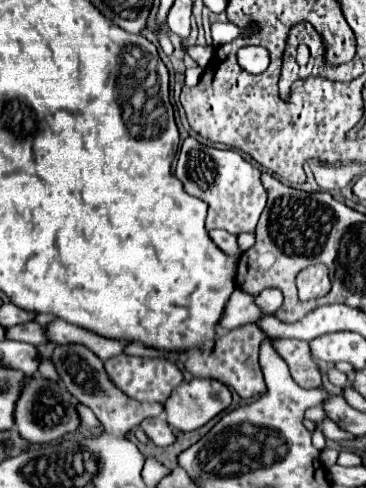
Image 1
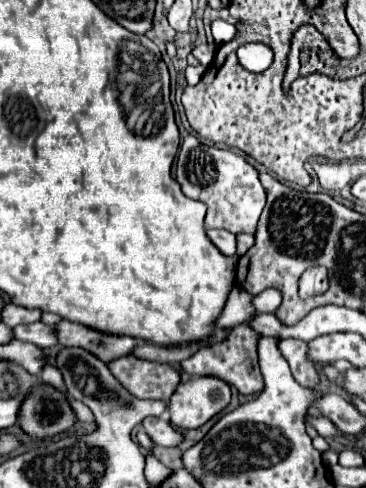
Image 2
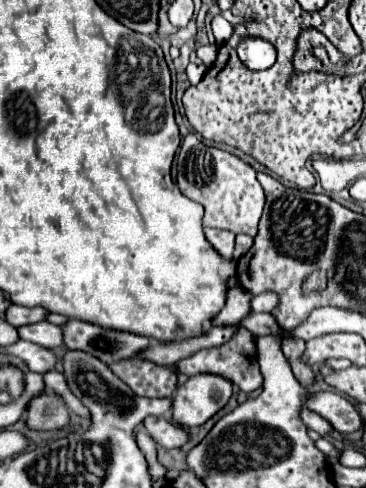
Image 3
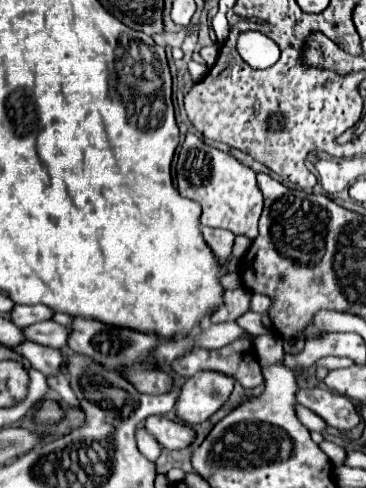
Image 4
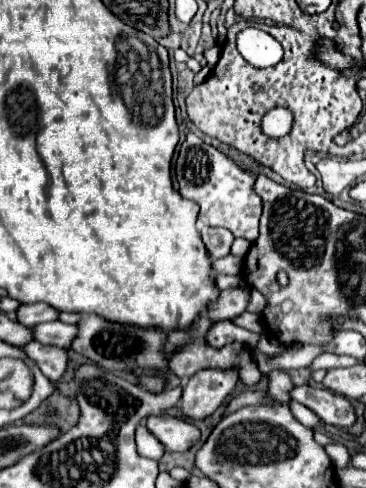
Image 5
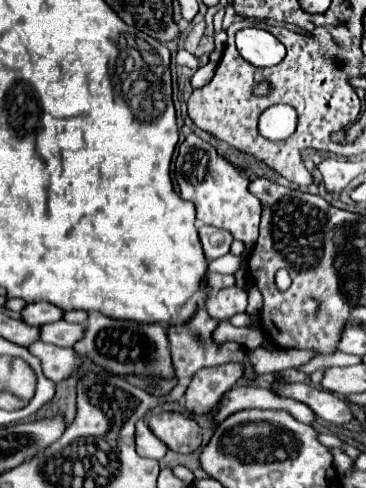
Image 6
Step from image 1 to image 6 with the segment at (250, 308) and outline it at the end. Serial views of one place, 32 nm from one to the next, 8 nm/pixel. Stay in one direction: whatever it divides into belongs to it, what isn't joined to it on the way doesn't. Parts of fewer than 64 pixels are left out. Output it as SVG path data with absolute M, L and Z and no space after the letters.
M228 286L212 292L204 300L204 308L216 320L228 320L238 312L246 312L246 290L240 286Z

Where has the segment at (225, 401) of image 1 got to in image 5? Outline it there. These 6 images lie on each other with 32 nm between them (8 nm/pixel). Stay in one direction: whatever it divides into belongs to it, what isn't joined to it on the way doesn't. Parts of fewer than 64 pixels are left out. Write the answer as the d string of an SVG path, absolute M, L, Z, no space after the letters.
M208 368L196 372L184 388L180 414L190 420L202 420L210 416L230 396L236 382L236 368Z

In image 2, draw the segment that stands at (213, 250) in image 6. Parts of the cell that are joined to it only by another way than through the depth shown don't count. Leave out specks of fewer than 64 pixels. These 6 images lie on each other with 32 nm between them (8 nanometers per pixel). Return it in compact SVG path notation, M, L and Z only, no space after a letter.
M206 230L206 236L210 242L224 254L224 256L234 256L236 252L236 236L228 230Z

